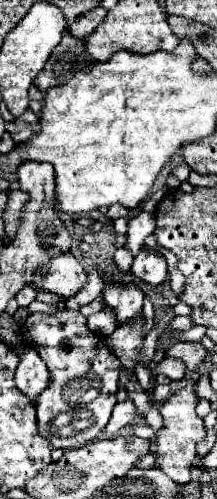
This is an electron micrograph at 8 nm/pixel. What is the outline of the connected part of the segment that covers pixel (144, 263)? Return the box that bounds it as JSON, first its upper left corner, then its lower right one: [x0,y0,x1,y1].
[130,250,168,286]

